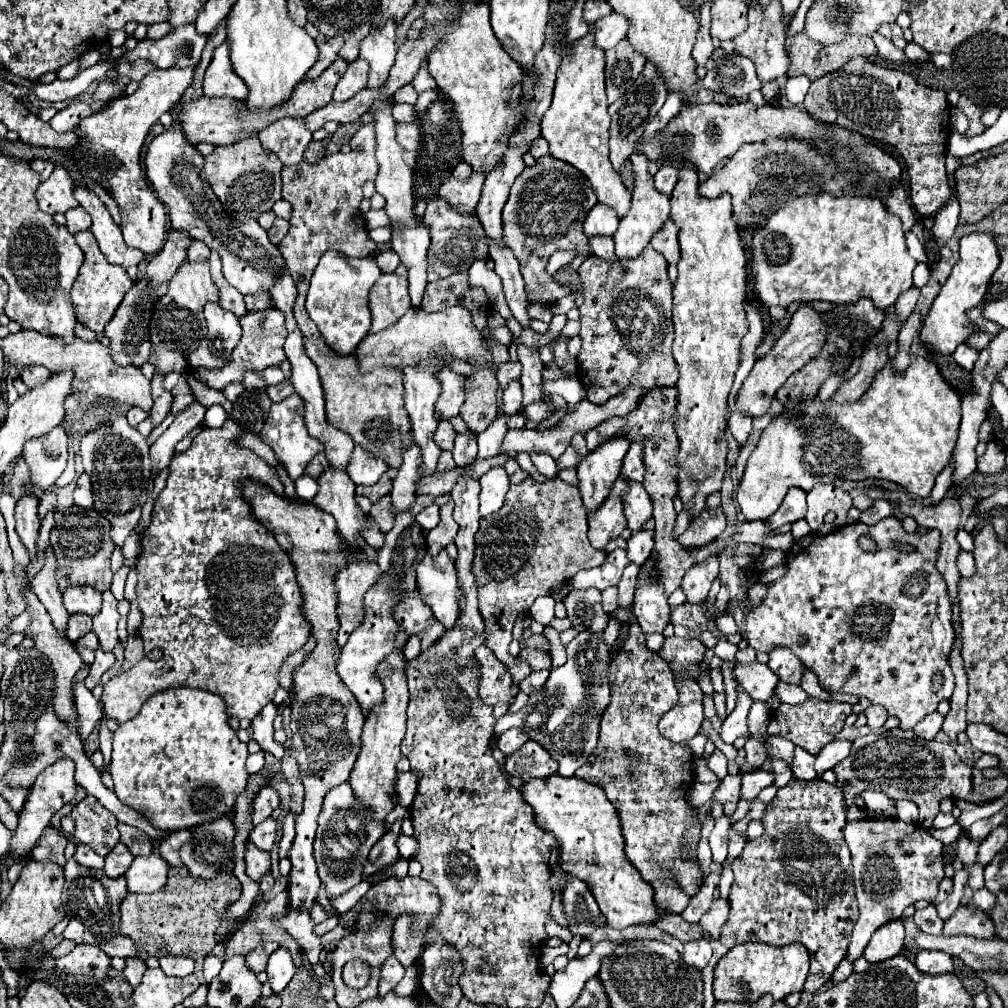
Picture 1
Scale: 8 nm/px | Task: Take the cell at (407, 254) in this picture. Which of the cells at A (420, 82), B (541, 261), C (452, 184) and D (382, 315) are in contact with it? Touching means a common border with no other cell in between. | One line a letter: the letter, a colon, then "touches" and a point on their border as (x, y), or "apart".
A: apart
B: apart
C: apart
D: touches (408, 291)

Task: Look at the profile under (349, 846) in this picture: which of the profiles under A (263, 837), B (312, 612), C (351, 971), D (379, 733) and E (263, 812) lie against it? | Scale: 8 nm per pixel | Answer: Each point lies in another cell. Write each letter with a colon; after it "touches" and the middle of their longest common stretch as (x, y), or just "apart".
A: apart
B: touches (316, 830)
C: apart
D: touches (363, 803)
E: apart

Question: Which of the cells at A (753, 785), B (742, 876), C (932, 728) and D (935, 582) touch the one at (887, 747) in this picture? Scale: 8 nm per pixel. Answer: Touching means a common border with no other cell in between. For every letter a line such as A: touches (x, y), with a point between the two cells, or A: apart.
A: apart
B: touches (844, 799)
C: touches (919, 736)
D: touches (903, 729)

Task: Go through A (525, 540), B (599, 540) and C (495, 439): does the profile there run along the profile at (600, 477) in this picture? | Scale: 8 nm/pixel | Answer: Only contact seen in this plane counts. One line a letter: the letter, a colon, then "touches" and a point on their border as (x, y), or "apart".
A: touches (581, 499)
B: touches (606, 498)
C: apart

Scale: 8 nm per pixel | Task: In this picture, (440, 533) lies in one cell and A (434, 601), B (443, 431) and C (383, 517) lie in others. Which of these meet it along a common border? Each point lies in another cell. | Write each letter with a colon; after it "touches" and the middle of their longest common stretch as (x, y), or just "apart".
A: touches (436, 554)
B: apart
C: apart

